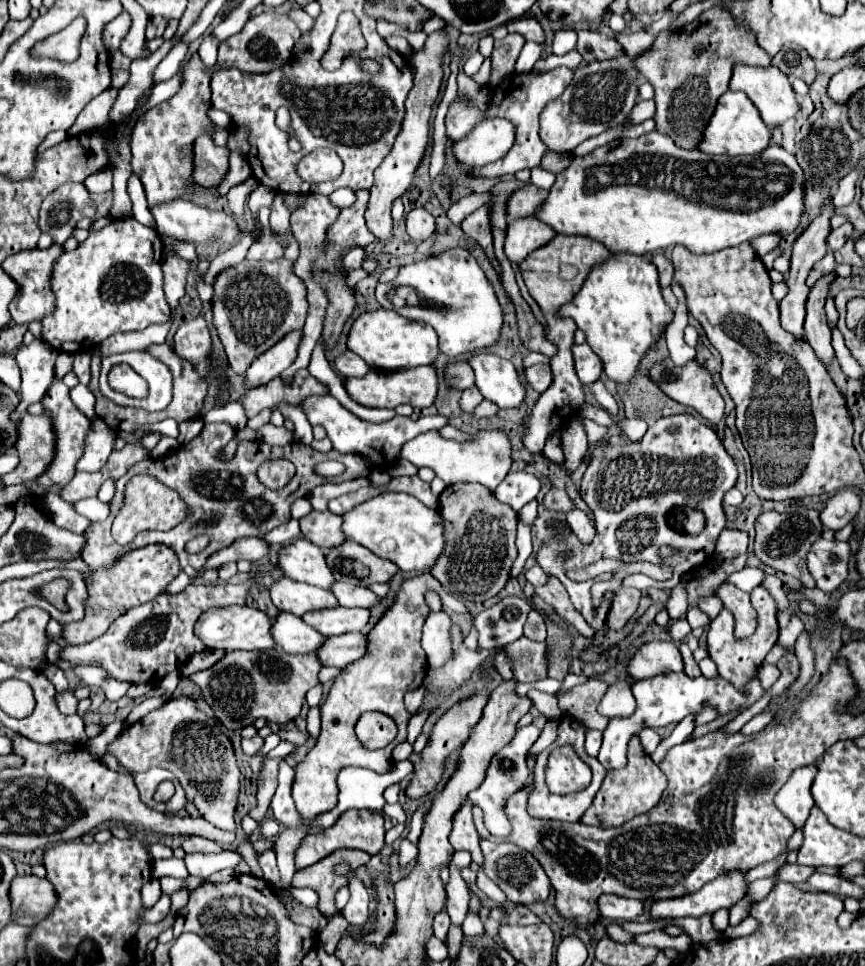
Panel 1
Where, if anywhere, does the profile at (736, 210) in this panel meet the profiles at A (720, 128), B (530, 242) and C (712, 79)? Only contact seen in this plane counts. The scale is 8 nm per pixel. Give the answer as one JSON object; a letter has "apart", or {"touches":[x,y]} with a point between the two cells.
{"A":{"touches":[731,155]},"B":{"touches":[546,224]},"C":{"touches":[673,141]}}

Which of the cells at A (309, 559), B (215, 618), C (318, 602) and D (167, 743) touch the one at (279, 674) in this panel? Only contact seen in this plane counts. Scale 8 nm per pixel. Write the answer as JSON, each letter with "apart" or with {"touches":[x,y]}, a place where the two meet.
{"A":"apart","B":{"touches":[252,650]},"C":"apart","D":{"touches":[221,726]}}

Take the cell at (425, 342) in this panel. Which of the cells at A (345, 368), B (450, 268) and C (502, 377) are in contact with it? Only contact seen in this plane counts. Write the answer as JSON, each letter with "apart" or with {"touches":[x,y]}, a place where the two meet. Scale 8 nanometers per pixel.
{"A":{"touches":[361,357]},"B":{"touches":[416,321]},"C":"apart"}

